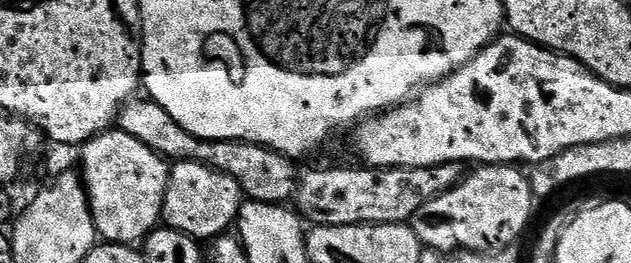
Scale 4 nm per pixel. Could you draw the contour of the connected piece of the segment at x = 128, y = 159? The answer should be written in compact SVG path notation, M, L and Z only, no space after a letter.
M109 130L88 140L81 152L84 153L79 167L99 239L109 244L139 245L161 223L169 161L150 150L150 146L142 146L138 138L130 138L130 134L119 130Z

